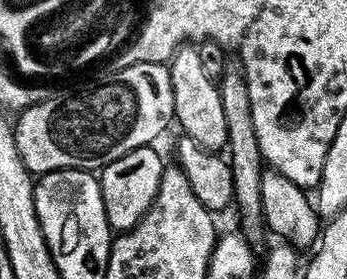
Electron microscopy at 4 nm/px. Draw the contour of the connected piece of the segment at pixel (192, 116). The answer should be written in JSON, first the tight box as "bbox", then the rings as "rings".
{"bbox":[167,46,228,153],"rings":[[[182,46],[177,49],[167,65],[171,74],[171,94],[173,95],[173,120],[184,135],[191,137],[199,146],[209,152],[220,153],[228,145],[227,118],[223,118],[223,98],[216,81],[207,77],[199,62],[196,47]]]}

